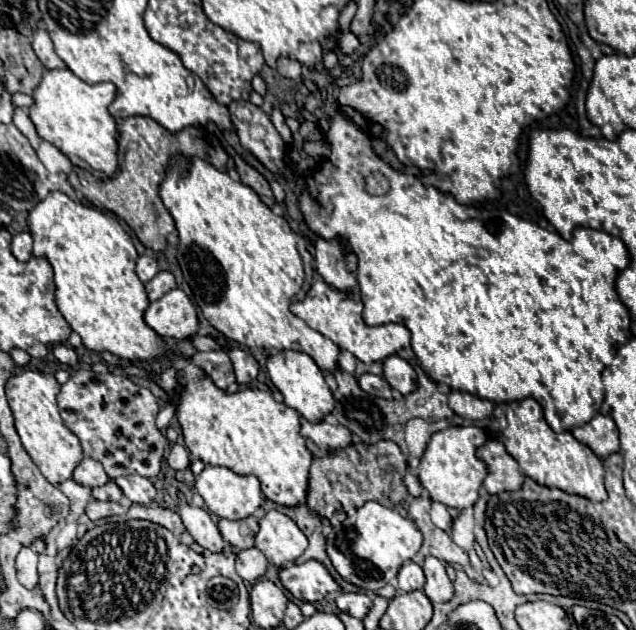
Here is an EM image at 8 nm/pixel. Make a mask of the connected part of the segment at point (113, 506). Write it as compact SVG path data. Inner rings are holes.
M92 501L86 507L86 515L92 521L98 521L102 517L112 517L112 515L124 515L128 511L128 507L114 503L114 501Z

